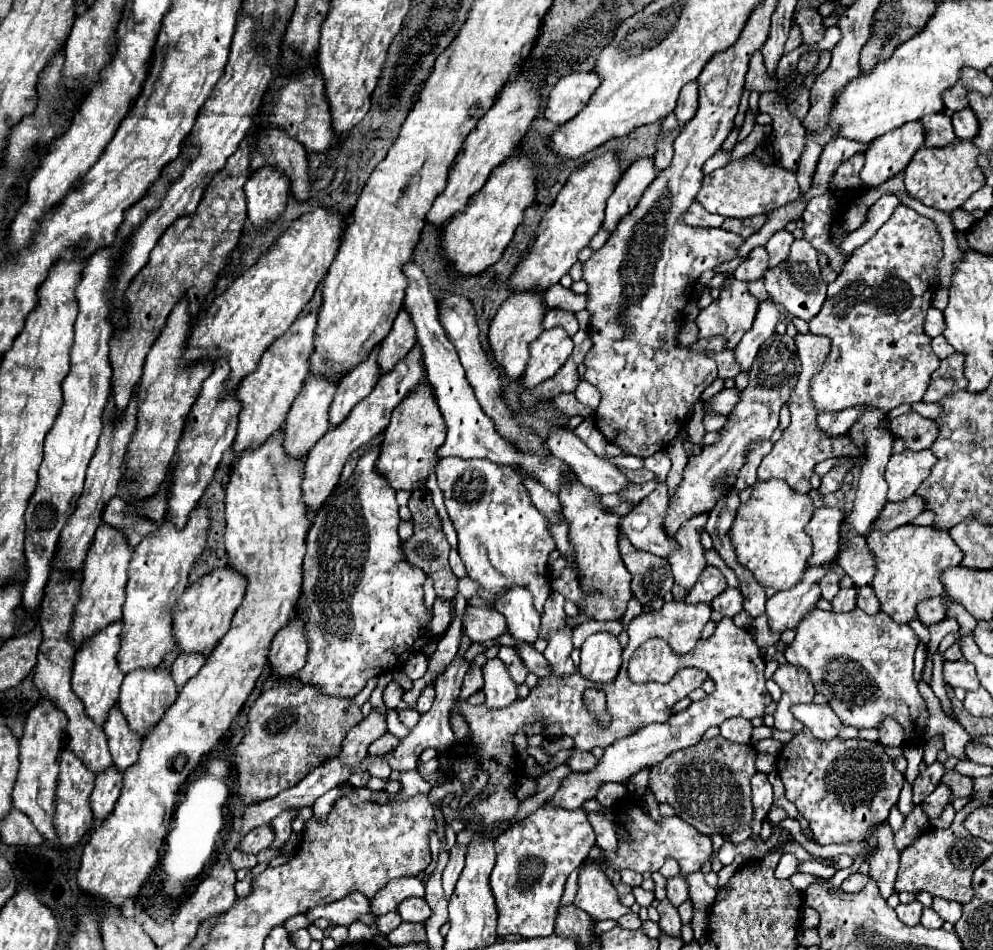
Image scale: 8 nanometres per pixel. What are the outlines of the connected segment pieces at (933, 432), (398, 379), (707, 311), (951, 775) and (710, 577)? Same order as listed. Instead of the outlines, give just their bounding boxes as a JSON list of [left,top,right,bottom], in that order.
[[890,412,938,450],[302,344,426,510],[694,272,758,348],[942,770,974,798],[686,566,728,604]]

